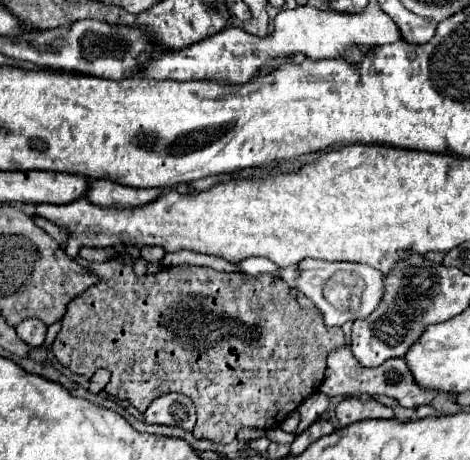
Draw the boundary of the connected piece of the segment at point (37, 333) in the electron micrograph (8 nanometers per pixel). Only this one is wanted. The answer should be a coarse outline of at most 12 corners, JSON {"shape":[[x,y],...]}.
{"shape":[[38,319],[16,325],[16,333],[30,347],[42,347],[46,325]]}

